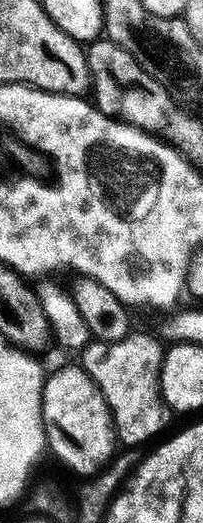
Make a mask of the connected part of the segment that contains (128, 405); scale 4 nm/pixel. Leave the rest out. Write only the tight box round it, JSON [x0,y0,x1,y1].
[81,330,169,446]

